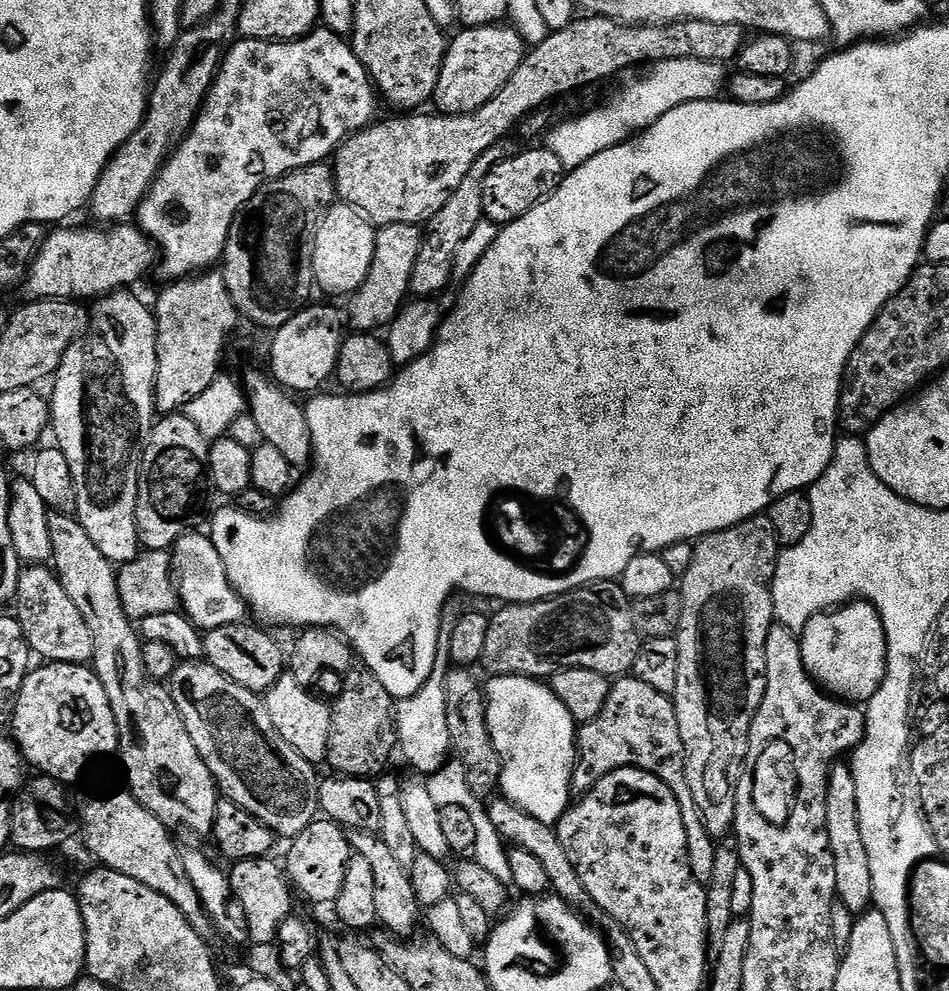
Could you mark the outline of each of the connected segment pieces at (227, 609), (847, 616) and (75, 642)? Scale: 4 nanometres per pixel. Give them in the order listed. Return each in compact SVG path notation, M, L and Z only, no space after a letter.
M189 530L170 550L172 578L176 582L179 607L198 629L207 630L218 626L230 626L245 619L244 600L232 589L226 566L214 546L211 535L204 536L200 530Z
M855 599L839 608L819 612L799 633L802 662L808 675L835 699L867 705L884 681L888 662L886 630L873 604Z
M24 566L18 578L18 594L14 601L14 615L22 626L29 649L44 662L54 664L87 665L94 654L94 641L90 638L90 626L82 619L82 613L74 607L70 594L62 590L62 582L48 566Z

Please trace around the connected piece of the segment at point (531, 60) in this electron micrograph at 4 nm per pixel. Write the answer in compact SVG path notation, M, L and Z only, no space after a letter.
M585 15L583 18L573 20L570 26L566 26L557 32L549 32L547 38L541 44L535 45L525 55L523 62L518 66L518 70L514 70L514 74L510 74L510 78L506 82L506 86L502 86L502 90L498 90L498 94L490 102L486 102L486 106L482 106L477 112L463 112L461 116L449 116L447 114L435 114L436 116L420 116L424 114L400 114L397 120L384 120L373 123L371 126L360 129L359 132L353 132L348 139L336 149L334 153L334 171L336 174L336 194L337 197L345 204L351 204L353 208L357 208L364 213L373 225L387 226L390 224L418 224L427 225L428 221L434 218L434 214L438 214L438 210L442 210L442 206L446 206L446 202L450 198L450 194L454 194L454 190L458 190L458 186L462 183L462 178L466 178L466 174L470 174L470 166L474 166L474 162L478 162L478 158L482 158L482 154L486 150L490 150L490 146L494 146L500 140L505 139L512 131L515 130L516 124L523 125L533 114L539 113L543 104L548 104L551 100L556 100L559 96L568 96L571 92L576 92L579 88L588 88L591 84L596 84L599 80L608 80L611 76L616 76L619 72L624 72L627 68L632 68L635 64L644 64L643 66L651 66L657 64L660 60L673 60L674 58L698 58L702 62L714 62L715 64L727 65L728 60L735 61L740 55L741 48L746 43L745 29L739 24L727 24L726 22L702 22L701 20L679 20L673 24L619 24L616 20L611 20L605 16Z

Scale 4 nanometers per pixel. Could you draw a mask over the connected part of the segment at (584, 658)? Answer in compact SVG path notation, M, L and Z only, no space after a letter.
M597 580L582 588L575 588L572 592L564 592L561 596L552 596L549 600L534 600L531 604L505 603L501 612L491 613L488 629L486 630L486 647L482 649L480 664L488 671L489 677L494 676L531 676L533 678L551 678L555 672L577 668L578 670L598 670L598 674L609 678L620 678L631 673L636 666L636 659L642 647L642 637L636 628L632 617L632 604L628 595L620 588L616 580Z

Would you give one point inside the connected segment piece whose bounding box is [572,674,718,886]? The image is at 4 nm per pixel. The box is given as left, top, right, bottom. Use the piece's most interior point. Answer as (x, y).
(638, 728)

